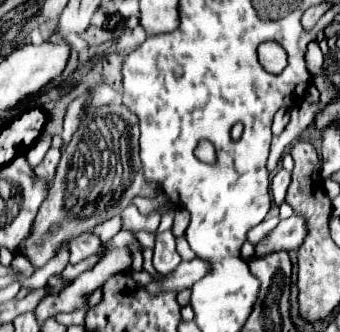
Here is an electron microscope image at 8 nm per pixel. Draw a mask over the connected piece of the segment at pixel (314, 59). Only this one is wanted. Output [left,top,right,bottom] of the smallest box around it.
[305,41,323,75]

